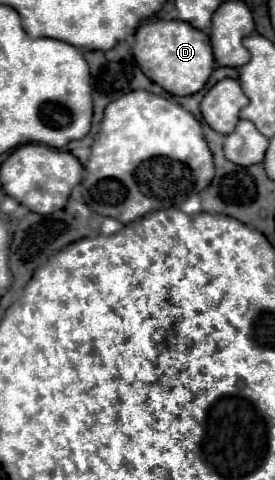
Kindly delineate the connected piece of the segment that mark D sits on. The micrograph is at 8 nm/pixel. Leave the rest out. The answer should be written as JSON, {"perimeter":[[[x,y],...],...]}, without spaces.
{"perimeter":[[[155,20],[151,24],[141,24],[135,32],[133,56],[147,78],[175,96],[189,96],[199,92],[215,66],[207,34],[195,30],[189,22],[183,20]]]}

